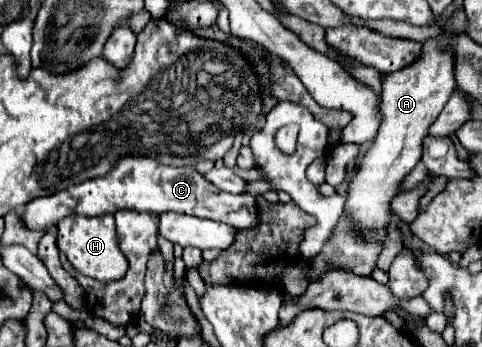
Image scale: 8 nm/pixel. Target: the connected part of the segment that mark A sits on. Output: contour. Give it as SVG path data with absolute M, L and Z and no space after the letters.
M429 40L423 48L423 56L409 64L407 68L399 72L391 72L383 76L383 94L381 94L381 126L379 132L373 140L373 146L367 150L367 154L357 162L355 174L349 182L347 190L347 212L351 212L351 220L355 224L365 226L365 228L385 228L391 222L393 210L391 210L391 200L401 192L401 184L405 176L415 168L415 164L421 160L423 152L423 140L429 136L431 124L437 120L439 112L447 104L449 96L457 88L455 76L453 76L453 60L449 52L441 52L435 46L435 40Z

